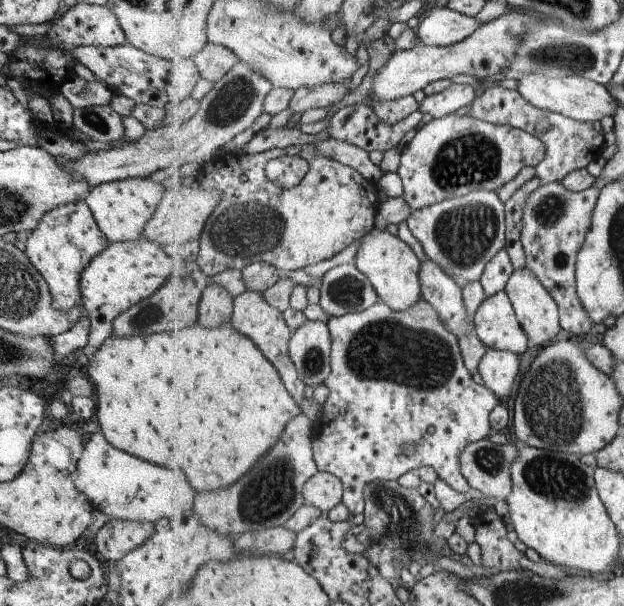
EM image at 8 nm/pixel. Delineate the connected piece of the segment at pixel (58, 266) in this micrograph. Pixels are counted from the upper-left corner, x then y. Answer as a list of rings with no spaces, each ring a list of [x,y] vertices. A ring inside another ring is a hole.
[[[84,201],[67,203],[43,213],[35,229],[28,233],[23,253],[33,268],[43,277],[51,295],[51,307],[67,311],[80,307],[79,277],[89,261],[101,253],[108,241],[99,231]]]

